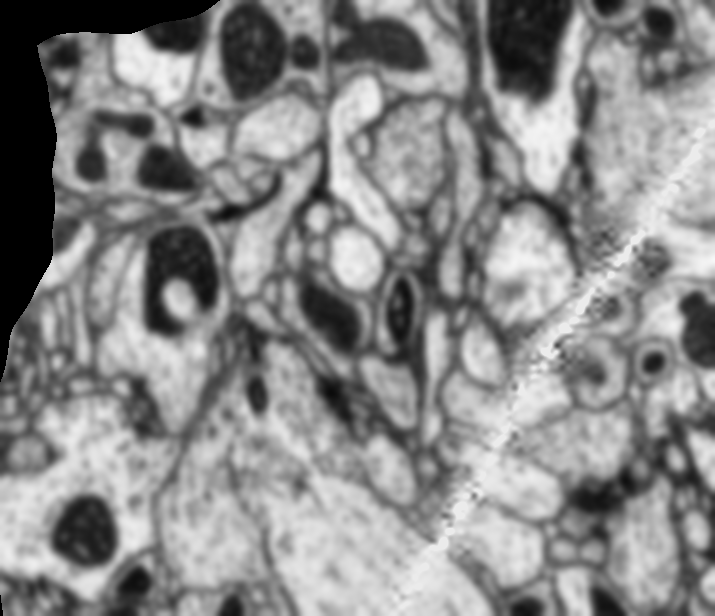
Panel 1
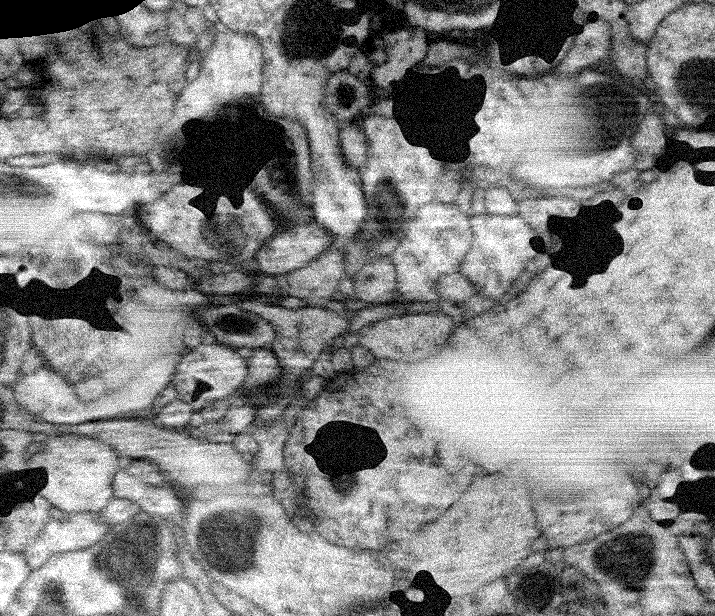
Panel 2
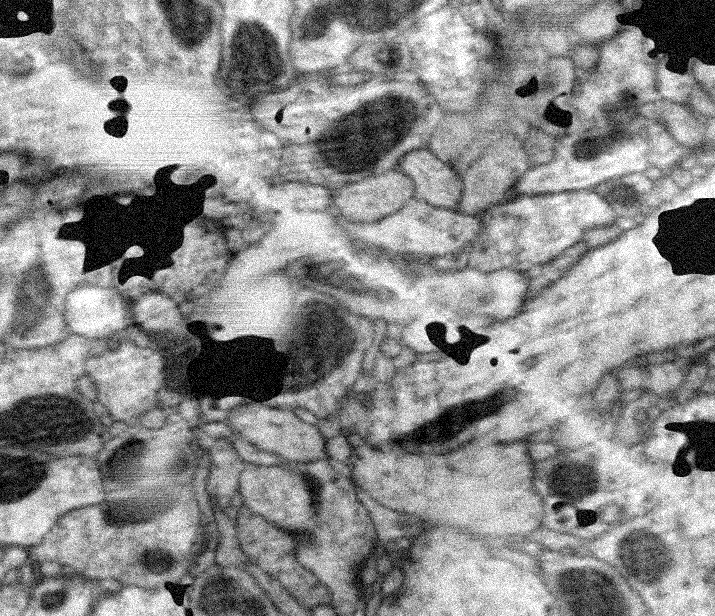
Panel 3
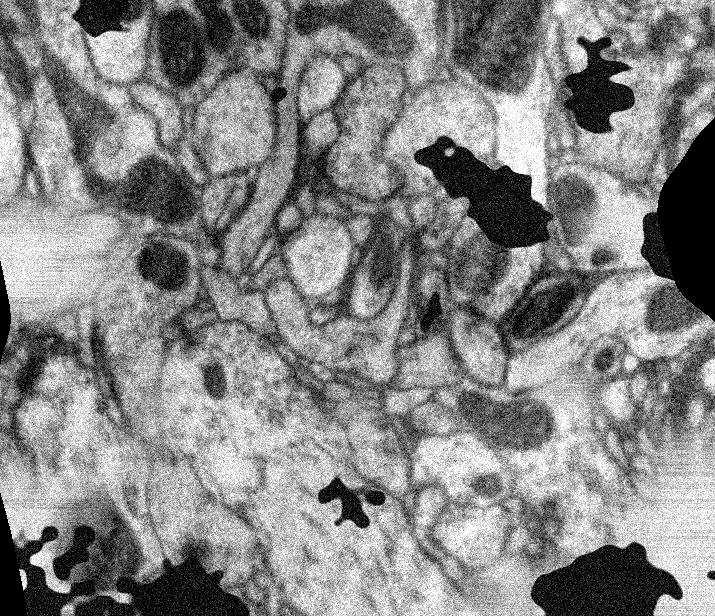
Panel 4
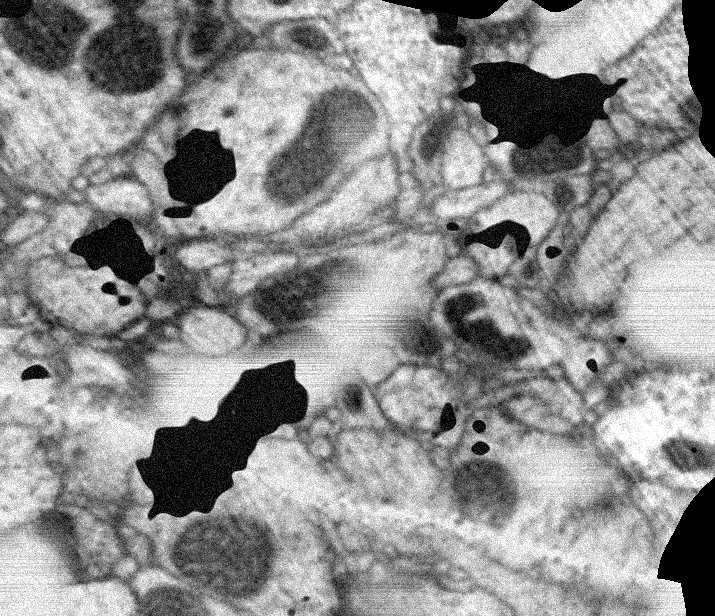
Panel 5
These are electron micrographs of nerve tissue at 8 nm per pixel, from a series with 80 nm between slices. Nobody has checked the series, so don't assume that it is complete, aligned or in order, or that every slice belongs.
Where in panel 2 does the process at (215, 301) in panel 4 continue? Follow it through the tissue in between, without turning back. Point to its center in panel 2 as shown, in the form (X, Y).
(272, 459)

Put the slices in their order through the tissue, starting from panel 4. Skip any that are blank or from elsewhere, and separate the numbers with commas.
4, 2, 1, 3, 5

